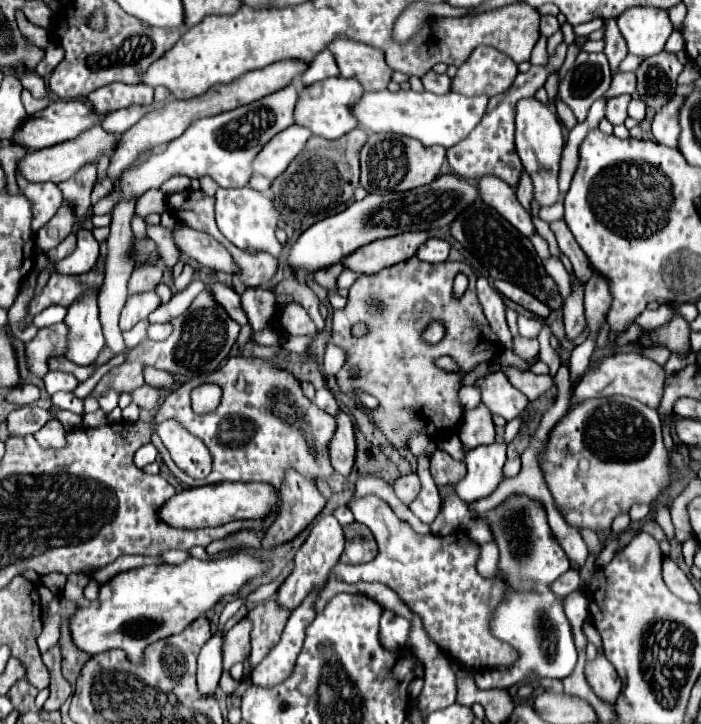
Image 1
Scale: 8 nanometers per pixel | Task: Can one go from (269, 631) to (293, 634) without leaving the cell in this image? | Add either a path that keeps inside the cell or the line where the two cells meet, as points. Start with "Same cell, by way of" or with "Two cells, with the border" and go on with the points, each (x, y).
Two cells, with the border (253, 670), (265, 660), (270, 651), (280, 642), (282, 631), (290, 618), (291, 612)

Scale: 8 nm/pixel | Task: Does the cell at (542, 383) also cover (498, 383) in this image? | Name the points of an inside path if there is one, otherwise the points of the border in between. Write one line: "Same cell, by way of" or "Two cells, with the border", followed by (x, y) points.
Two cells, with the border (504, 369), (510, 383), (516, 389), (522, 391), (529, 399), (529, 402)

